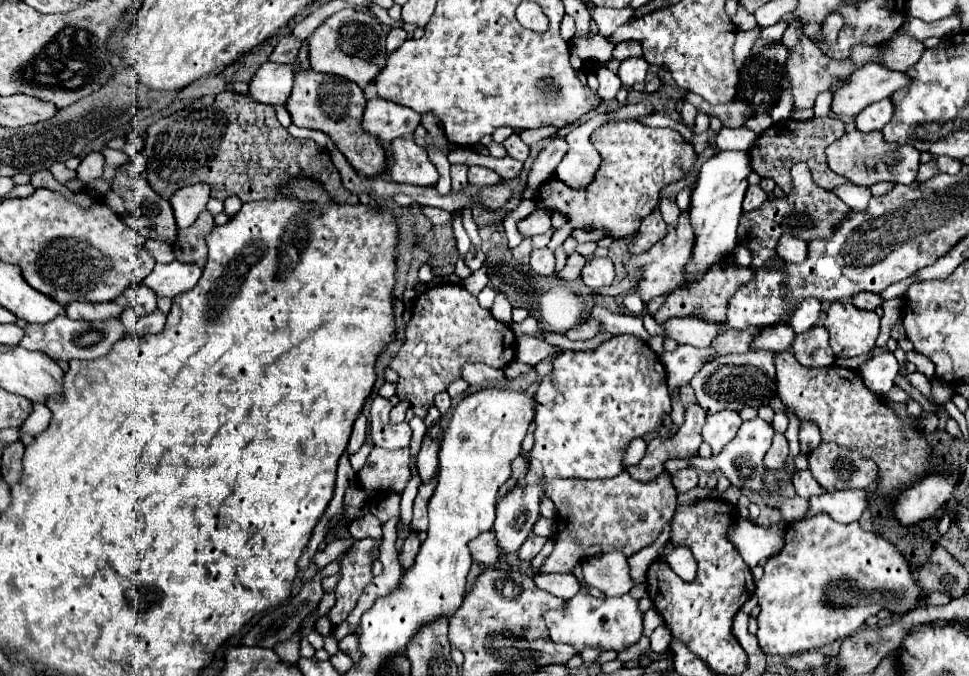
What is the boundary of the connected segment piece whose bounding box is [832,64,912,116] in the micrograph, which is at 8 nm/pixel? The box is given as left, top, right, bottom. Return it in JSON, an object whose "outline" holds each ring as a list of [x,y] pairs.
{"outline":[[[868,64],[868,68],[858,68],[844,92],[834,92],[832,110],[834,114],[854,116],[860,114],[872,102],[890,98],[896,90],[912,84],[906,72],[890,70],[882,64]]]}

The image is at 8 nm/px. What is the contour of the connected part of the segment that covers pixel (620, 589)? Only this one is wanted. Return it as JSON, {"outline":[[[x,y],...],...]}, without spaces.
{"outline":[[[620,552],[590,556],[588,562],[582,562],[582,576],[606,596],[624,596],[632,588],[628,562]]]}

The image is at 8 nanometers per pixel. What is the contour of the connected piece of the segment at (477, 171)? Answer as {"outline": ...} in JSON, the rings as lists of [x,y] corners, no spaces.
{"outline":[[[470,166],[470,170],[468,170],[468,182],[476,184],[476,186],[494,186],[500,180],[502,178],[496,176],[496,172],[492,172],[484,166]]]}

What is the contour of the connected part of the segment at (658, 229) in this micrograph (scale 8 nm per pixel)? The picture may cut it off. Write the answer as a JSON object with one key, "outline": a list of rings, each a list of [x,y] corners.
{"outline":[[[660,210],[650,212],[650,214],[642,220],[638,234],[632,238],[630,250],[636,252],[636,254],[648,250],[652,244],[656,244],[658,240],[664,238],[664,232],[666,232],[666,222],[662,220]]]}

